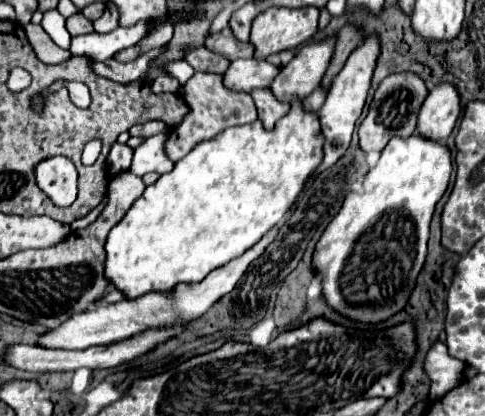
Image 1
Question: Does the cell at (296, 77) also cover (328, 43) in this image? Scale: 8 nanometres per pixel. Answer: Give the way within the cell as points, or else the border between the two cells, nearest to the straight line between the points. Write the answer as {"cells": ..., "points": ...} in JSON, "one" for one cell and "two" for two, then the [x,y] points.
{"cells":"one","points":[[306,77]]}

